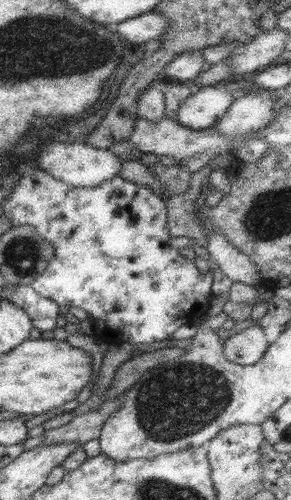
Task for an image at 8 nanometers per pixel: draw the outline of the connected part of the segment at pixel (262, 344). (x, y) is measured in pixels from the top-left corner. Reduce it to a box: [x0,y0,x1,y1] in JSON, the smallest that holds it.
[222,325,270,365]

